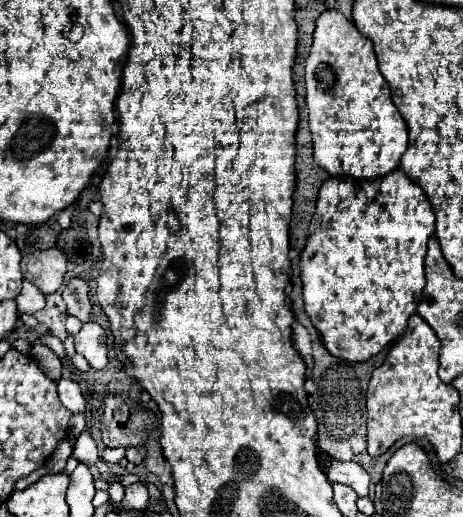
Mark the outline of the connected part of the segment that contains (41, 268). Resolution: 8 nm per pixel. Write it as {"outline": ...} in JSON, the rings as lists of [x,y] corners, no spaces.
{"outline":[[[59,248],[37,250],[25,254],[21,260],[23,278],[35,284],[43,294],[53,294],[63,284],[67,272],[67,256]]]}

